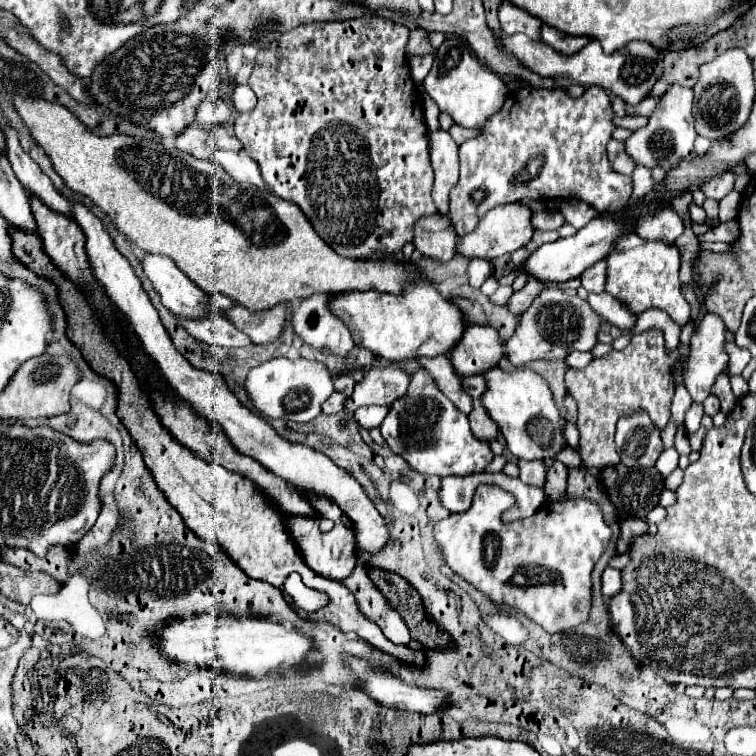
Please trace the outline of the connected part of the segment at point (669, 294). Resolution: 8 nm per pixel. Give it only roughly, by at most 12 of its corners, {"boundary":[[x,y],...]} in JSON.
{"boundary":[[631,234],[607,258],[607,292],[631,314],[689,302],[679,250]]}

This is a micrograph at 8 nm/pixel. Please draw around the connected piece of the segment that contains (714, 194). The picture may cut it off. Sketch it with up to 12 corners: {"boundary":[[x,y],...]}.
{"boundary":[[723,174],[703,188],[713,200],[725,198],[735,190],[735,174]]}

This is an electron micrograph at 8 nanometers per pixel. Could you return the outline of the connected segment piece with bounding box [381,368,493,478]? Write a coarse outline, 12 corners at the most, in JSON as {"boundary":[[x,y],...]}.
{"boundary":[[423,368],[381,434],[427,476],[471,476],[493,460]]}

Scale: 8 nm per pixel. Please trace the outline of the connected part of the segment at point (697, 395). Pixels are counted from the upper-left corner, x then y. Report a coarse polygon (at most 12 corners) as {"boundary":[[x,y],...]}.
{"boundary":[[707,314],[691,338],[685,386],[693,404],[725,370],[725,324]]}

